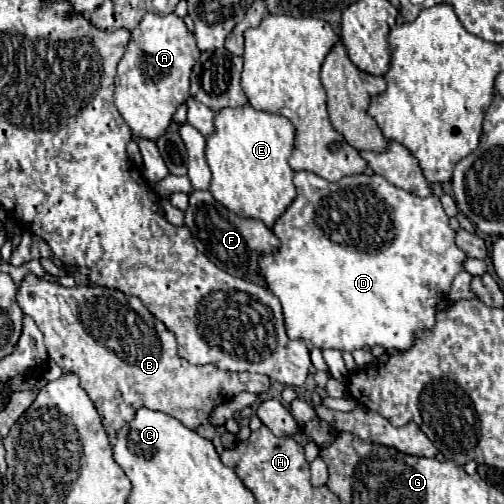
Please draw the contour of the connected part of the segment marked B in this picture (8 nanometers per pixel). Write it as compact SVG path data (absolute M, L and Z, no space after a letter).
M28 273L18 285L16 301L20 309L26 315L30 315L42 331L50 359L56 361L64 371L70 371L80 379L80 387L88 393L110 437L114 437L140 407L168 413L176 417L184 427L196 429L198 425L208 421L208 415L214 407L218 407L224 401L230 401L238 393L250 391L262 395L270 389L270 379L266 375L230 373L218 369L216 365L190 365L188 361L178 357L174 335L142 305L138 297L128 297L122 291L86 285L76 285L68 289L60 283L52 283L36 277L34 273Z

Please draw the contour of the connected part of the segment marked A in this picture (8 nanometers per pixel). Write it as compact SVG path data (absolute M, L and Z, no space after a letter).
M174 13L144 15L140 25L132 31L128 49L118 63L114 91L114 103L136 137L156 141L166 133L174 111L188 97L188 77L198 57L200 49L196 47L196 39L180 17Z

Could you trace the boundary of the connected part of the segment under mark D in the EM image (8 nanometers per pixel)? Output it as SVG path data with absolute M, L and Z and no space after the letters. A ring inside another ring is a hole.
M298 171L294 175L294 185L296 185L296 199L290 203L290 207L282 213L282 217L274 223L272 233L280 239L280 247L272 253L260 255L258 267L260 273L264 275L268 289L278 297L282 311L284 311L284 321L286 321L286 333L292 339L304 339L312 343L318 349L338 349L338 351L356 351L362 347L374 347L382 345L386 351L406 351L412 347L414 341L414 331L416 329L430 329L434 325L434 313L436 305L442 299L442 295L448 293L450 283L456 273L462 271L462 261L466 259L466 253L460 251L454 243L454 231L448 225L448 217L440 205L440 199L430 195L426 199L416 197L404 189L394 187L388 183L382 175L350 175L342 177L336 183L328 183L326 179L310 173L310 171Z

